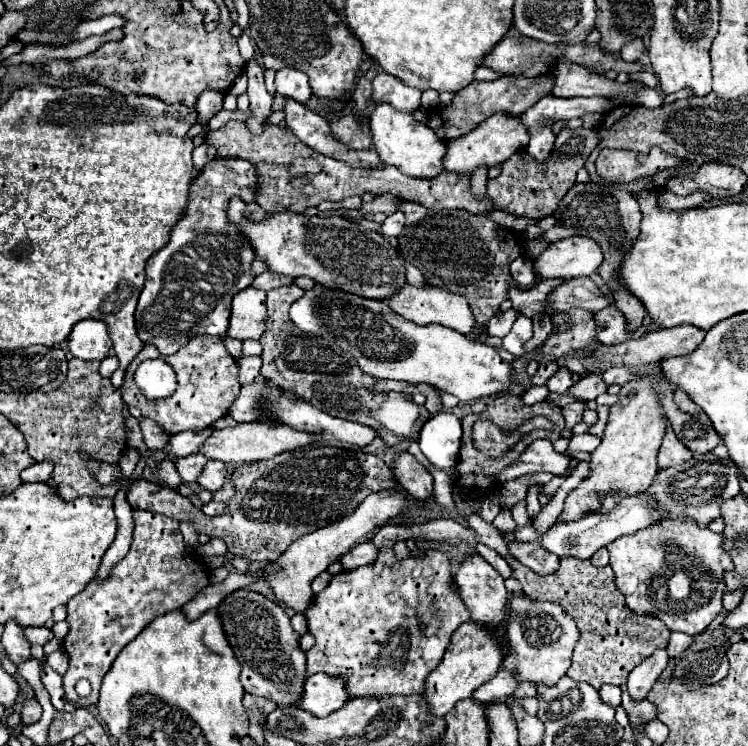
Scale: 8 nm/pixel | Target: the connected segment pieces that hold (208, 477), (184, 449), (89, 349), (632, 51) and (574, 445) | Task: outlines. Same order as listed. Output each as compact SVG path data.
M208 461L200 473L200 477L196 479L196 483L202 489L208 491L218 491L224 485L226 479L226 465L222 461Z
M212 429L184 431L184 433L172 435L172 437L170 437L170 443L172 443L172 445L168 445L170 455L172 455L172 457L186 457L186 455L196 453L210 433L212 433Z
M84 319L74 325L68 337L68 345L70 345L70 353L78 359L102 361L108 355L112 341L102 321Z
M642 39L630 41L628 45L624 45L624 49L620 49L620 59L624 59L624 61L638 61L638 59L642 59L644 49L646 47L644 47Z
M590 433L574 435L570 439L570 445L568 445L568 451L566 453L572 453L572 451L588 451L588 453L592 453L598 445L600 445L600 437L594 437Z

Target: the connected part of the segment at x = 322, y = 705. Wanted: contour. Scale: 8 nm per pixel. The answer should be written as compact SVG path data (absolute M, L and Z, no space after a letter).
M316 673L306 679L304 695L298 707L314 713L316 717L326 717L332 711L338 711L348 699L350 695L346 691L346 681L342 677Z

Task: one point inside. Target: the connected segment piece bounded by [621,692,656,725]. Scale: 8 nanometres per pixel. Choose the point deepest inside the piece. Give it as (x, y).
(638, 712)

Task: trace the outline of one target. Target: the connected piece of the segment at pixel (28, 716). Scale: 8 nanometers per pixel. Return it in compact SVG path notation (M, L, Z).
M26 699L24 701L24 707L22 707L22 723L24 725L30 725L30 723L36 723L42 715L42 707L36 699Z

